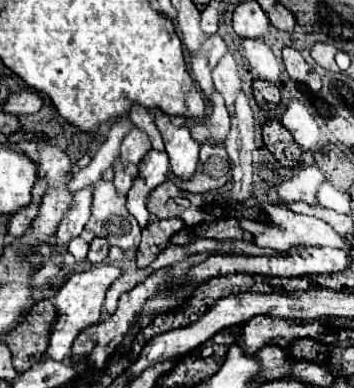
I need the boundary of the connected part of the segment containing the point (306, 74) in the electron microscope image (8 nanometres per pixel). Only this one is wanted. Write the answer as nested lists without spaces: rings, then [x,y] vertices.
[[[283,48],[283,62],[285,62],[287,74],[295,82],[301,82],[301,84],[309,86],[311,92],[319,92],[321,90],[321,78],[319,78],[319,74],[305,62],[305,58],[301,56],[299,50],[295,50],[295,48]]]

